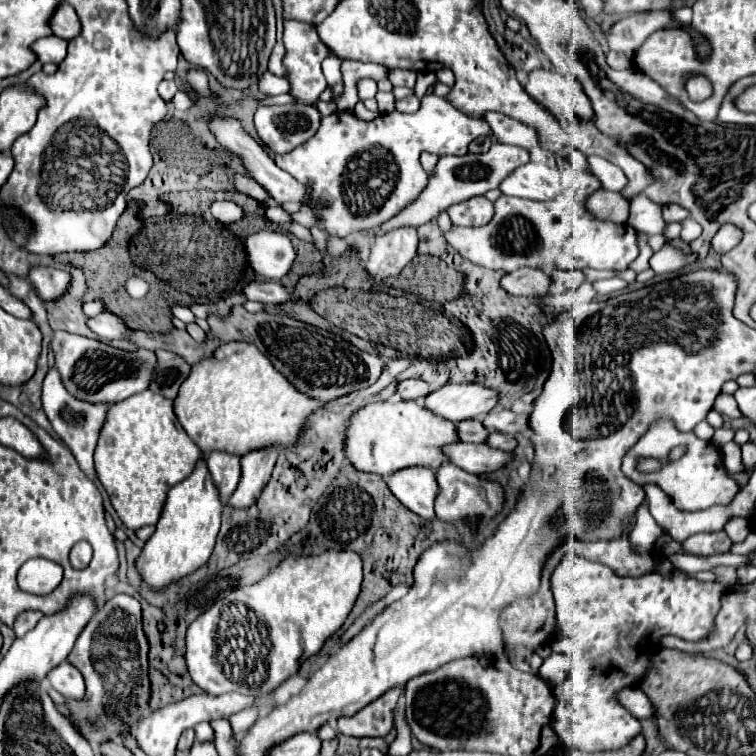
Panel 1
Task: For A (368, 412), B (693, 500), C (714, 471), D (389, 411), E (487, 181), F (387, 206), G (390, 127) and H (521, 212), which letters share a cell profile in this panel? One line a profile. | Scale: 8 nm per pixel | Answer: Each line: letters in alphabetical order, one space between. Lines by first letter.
A D
B C
E
F G
H

